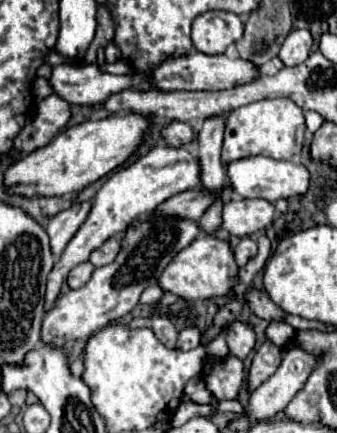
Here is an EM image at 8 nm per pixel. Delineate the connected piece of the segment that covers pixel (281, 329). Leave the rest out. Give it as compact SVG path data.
M271 320L269 326L265 328L265 336L271 344L275 346L287 346L289 344L289 338L293 338L293 328L287 324L287 322L277 322L277 320Z

